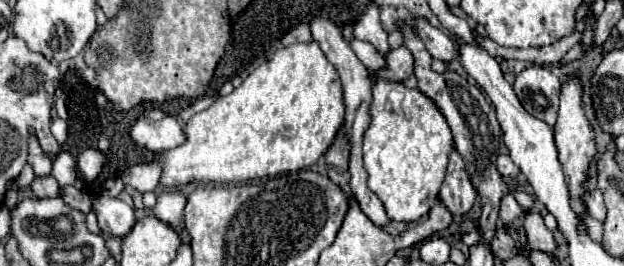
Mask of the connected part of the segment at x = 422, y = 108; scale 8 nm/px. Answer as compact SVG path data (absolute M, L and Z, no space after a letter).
M376 79L372 85L372 105L370 105L370 127L364 133L364 169L368 171L368 187L380 197L386 213L392 221L412 223L424 217L438 197L438 189L444 181L450 149L454 149L454 139L450 127L440 113L440 109L426 97L420 89L408 89L398 81Z

